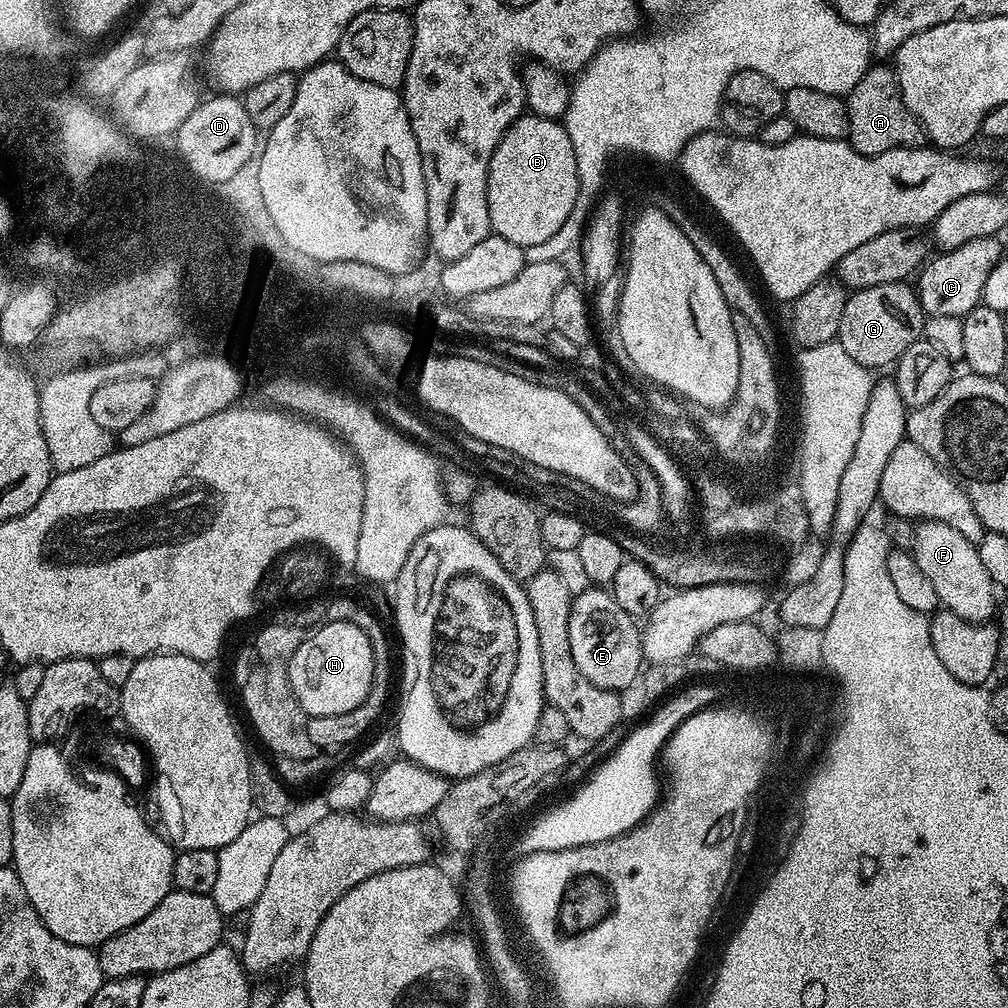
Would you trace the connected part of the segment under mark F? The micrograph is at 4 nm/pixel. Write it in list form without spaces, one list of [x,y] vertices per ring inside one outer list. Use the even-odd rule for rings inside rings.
[[[922,520],[915,527],[917,533],[911,553],[915,556],[922,574],[930,578],[934,585],[934,594],[938,594],[941,605],[947,611],[958,614],[958,618],[968,620],[972,624],[991,621],[998,612],[998,589],[992,583],[990,574],[986,574],[982,558],[978,558],[976,545],[962,538],[958,530],[937,520]]]

